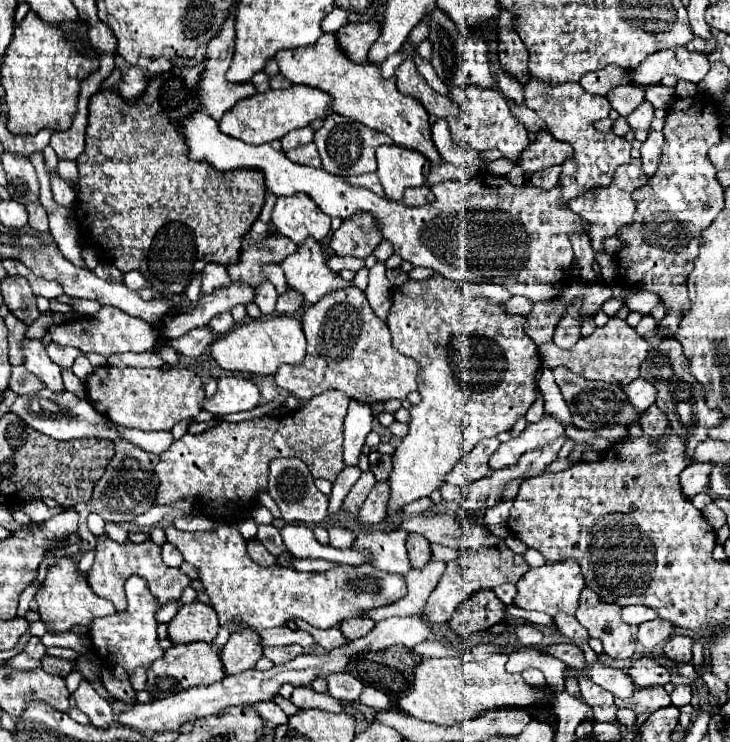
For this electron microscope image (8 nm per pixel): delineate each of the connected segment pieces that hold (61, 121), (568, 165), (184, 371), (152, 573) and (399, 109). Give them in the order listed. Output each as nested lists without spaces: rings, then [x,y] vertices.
[[[29,12],[17,26],[9,48],[3,54],[1,84],[7,100],[7,126],[13,134],[37,134],[41,128],[67,130],[77,110],[79,84],[99,68],[99,58],[83,54],[81,42],[87,42],[89,24],[79,20],[77,34],[67,36],[61,26],[41,20]]]
[[[529,76],[527,84],[523,84],[523,94],[525,94],[525,106],[529,106],[541,116],[547,130],[557,140],[569,142],[573,146],[573,156],[563,162],[563,174],[561,174],[563,202],[569,202],[571,198],[575,198],[575,194],[581,194],[585,188],[609,186],[617,166],[627,164],[631,160],[631,142],[619,136],[597,132],[593,126],[593,122],[609,116],[611,106],[605,96],[591,94],[581,84],[575,82],[549,84],[535,76]]]
[[[101,366],[85,382],[87,400],[115,424],[139,430],[171,430],[177,422],[195,418],[203,404],[201,378],[191,368],[115,368]]]
[[[111,538],[99,540],[97,542],[97,556],[95,562],[91,566],[91,570],[87,572],[87,582],[93,588],[93,592],[105,600],[111,600],[115,604],[117,610],[125,610],[125,590],[123,584],[131,574],[139,574],[147,580],[147,586],[151,590],[151,594],[159,600],[159,604],[165,604],[169,600],[179,600],[181,590],[189,586],[189,576],[185,576],[179,568],[169,568],[163,564],[161,560],[161,548],[155,542],[143,542],[143,544],[117,544]]]
[[[327,32],[323,34],[315,44],[293,48],[293,50],[279,50],[275,54],[275,62],[279,64],[279,72],[293,84],[305,84],[319,88],[333,96],[331,110],[337,114],[343,114],[347,118],[359,120],[361,124],[383,130],[393,138],[395,144],[419,150],[427,156],[431,165],[440,160],[440,155],[431,140],[431,128],[429,128],[429,114],[427,110],[415,100],[403,96],[397,86],[395,78],[385,80],[381,76],[381,66],[375,62],[353,62],[345,50],[341,48],[335,34]]]

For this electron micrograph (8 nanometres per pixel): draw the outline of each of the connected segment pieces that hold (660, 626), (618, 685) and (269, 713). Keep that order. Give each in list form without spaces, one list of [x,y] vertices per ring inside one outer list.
[[[651,620],[651,622],[645,622],[645,624],[639,624],[639,632],[637,632],[637,640],[647,648],[655,648],[657,644],[665,642],[673,632],[673,626],[669,622],[663,622],[663,620]]]
[[[595,664],[593,668],[587,668],[587,674],[591,676],[591,680],[599,686],[603,686],[605,690],[609,690],[615,698],[621,700],[631,700],[631,694],[625,694],[625,690],[637,690],[637,686],[631,682],[631,676],[623,674],[617,668],[607,668],[601,664]]]
[[[271,700],[255,702],[251,708],[261,716],[261,720],[265,720],[271,726],[279,726],[279,724],[287,722],[287,714],[275,702],[271,702]]]

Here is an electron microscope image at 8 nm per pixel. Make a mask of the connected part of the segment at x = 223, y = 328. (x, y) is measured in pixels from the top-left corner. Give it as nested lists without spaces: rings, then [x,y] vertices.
[[[223,312],[223,314],[217,314],[209,322],[209,326],[211,326],[211,330],[215,330],[215,334],[227,334],[235,326],[235,320],[233,320],[231,312]]]

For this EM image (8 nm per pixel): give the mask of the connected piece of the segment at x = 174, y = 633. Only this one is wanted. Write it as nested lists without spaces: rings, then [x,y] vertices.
[[[199,600],[183,604],[177,616],[169,622],[169,638],[173,640],[173,644],[195,642],[195,640],[211,642],[217,636],[217,630],[219,630],[219,620],[215,608]]]

